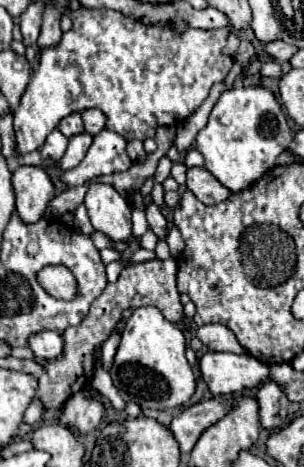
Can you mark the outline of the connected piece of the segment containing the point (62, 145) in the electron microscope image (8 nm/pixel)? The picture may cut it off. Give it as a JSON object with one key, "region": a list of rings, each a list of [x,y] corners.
{"region":[[[53,130],[49,136],[47,136],[47,140],[45,140],[45,144],[41,146],[41,156],[43,156],[43,164],[45,166],[53,166],[55,162],[59,162],[61,158],[63,158],[63,154],[65,154],[65,150],[67,150],[67,138],[59,132],[59,130]]]}

